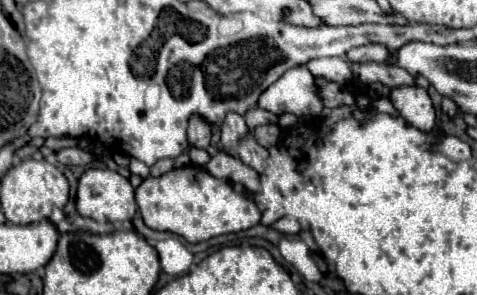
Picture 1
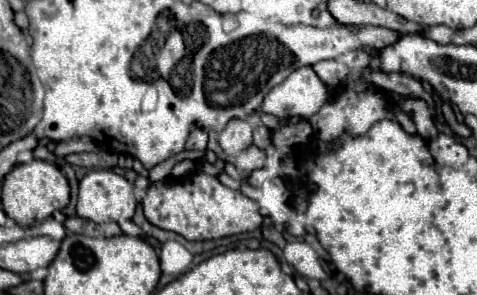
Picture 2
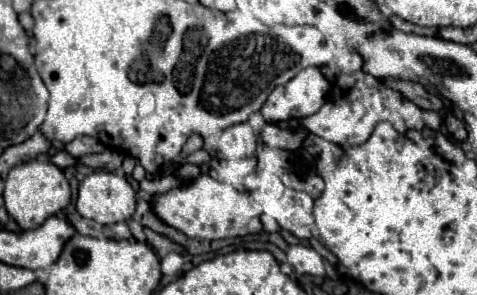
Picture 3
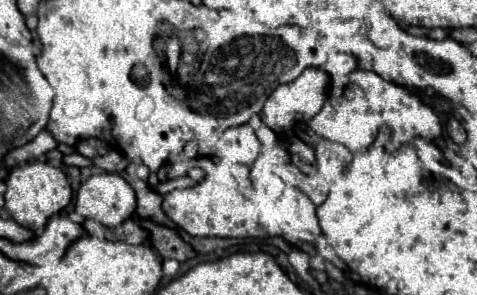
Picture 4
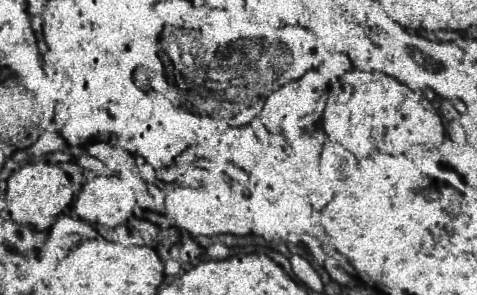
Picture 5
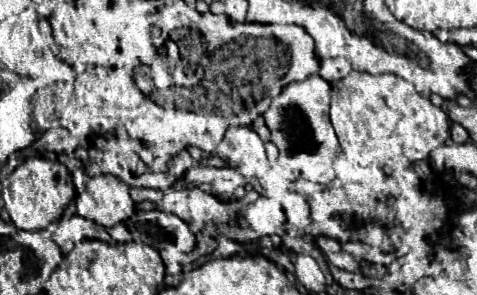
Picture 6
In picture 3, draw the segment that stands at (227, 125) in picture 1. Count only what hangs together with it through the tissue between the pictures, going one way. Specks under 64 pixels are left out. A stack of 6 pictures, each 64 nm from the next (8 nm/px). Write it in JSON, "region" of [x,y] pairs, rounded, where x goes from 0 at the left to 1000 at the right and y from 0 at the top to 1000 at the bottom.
{"region":[[[520,414],[486,420],[457,468],[457,502],[470,536],[516,536],[537,522],[537,454]]]}

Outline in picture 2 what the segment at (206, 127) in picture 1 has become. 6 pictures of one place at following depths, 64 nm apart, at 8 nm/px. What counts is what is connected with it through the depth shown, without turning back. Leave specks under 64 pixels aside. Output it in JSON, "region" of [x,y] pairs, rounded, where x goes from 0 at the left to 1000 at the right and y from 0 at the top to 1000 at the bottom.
{"region":[[[403,427],[390,508],[432,508],[432,488],[436,488],[436,454],[419,427]]]}

